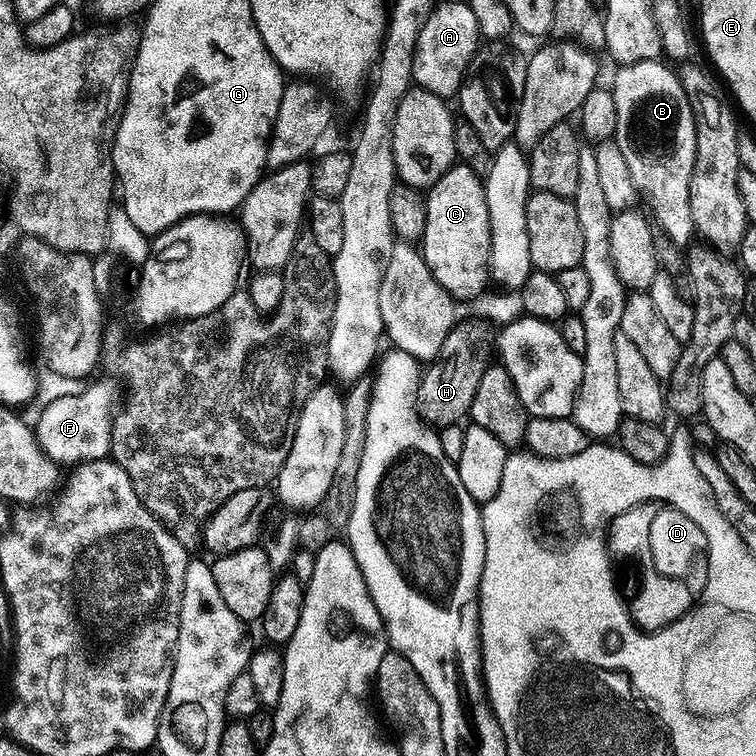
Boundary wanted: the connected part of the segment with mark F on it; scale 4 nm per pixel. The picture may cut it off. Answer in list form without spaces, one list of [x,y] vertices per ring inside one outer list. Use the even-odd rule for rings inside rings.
[[[89,383],[82,394],[77,396],[67,396],[57,400],[47,401],[43,405],[36,424],[34,420],[34,431],[36,441],[40,444],[40,449],[49,456],[58,466],[75,466],[86,460],[103,460],[112,451],[112,417],[113,410],[112,396],[108,393],[108,388],[104,384]]]

